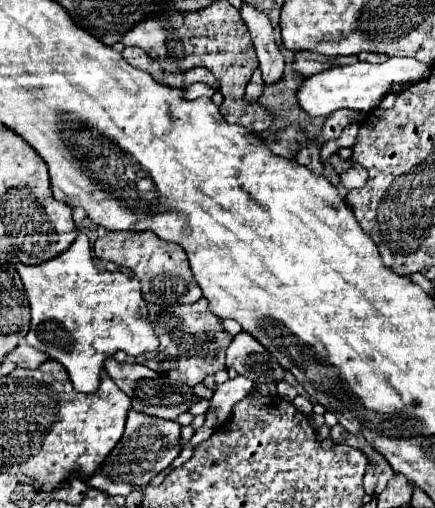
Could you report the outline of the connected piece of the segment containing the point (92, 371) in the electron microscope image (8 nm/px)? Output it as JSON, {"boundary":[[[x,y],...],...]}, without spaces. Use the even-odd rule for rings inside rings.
{"boundary":[[[80,232],[74,244],[54,260],[38,266],[16,264],[16,270],[24,282],[32,310],[26,342],[60,362],[78,392],[96,392],[106,358],[118,350],[124,350],[128,356],[138,356],[158,348],[158,336],[150,328],[138,278],[98,270],[86,234]]]}

